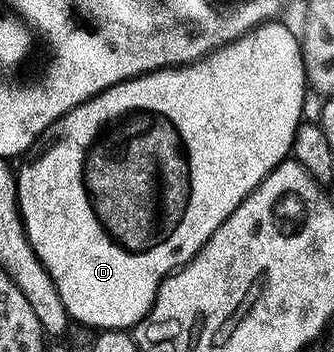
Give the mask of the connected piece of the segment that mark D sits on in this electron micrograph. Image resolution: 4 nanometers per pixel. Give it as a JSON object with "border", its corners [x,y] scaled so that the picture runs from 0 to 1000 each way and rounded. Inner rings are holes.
{"border":[[[838,60],[781,65],[757,88],[743,88],[722,111],[632,145],[587,179],[551,190],[497,190],[485,202],[455,202],[410,224],[380,224],[210,310],[162,355],[108,398],[93,420],[99,452],[72,463],[48,486],[48,534],[60,574],[60,611],[72,619],[72,648],[90,696],[117,739],[150,776],[207,909],[254,918],[284,935],[392,935],[428,906],[434,889],[467,852],[467,827],[482,798],[518,770],[566,747],[599,713],[614,685],[713,594],[740,554],[802,500],[814,483],[865,449],[880,401],[880,378],[904,347],[907,281],[916,261],[910,222],[910,151],[901,114],[856,82]]]}

